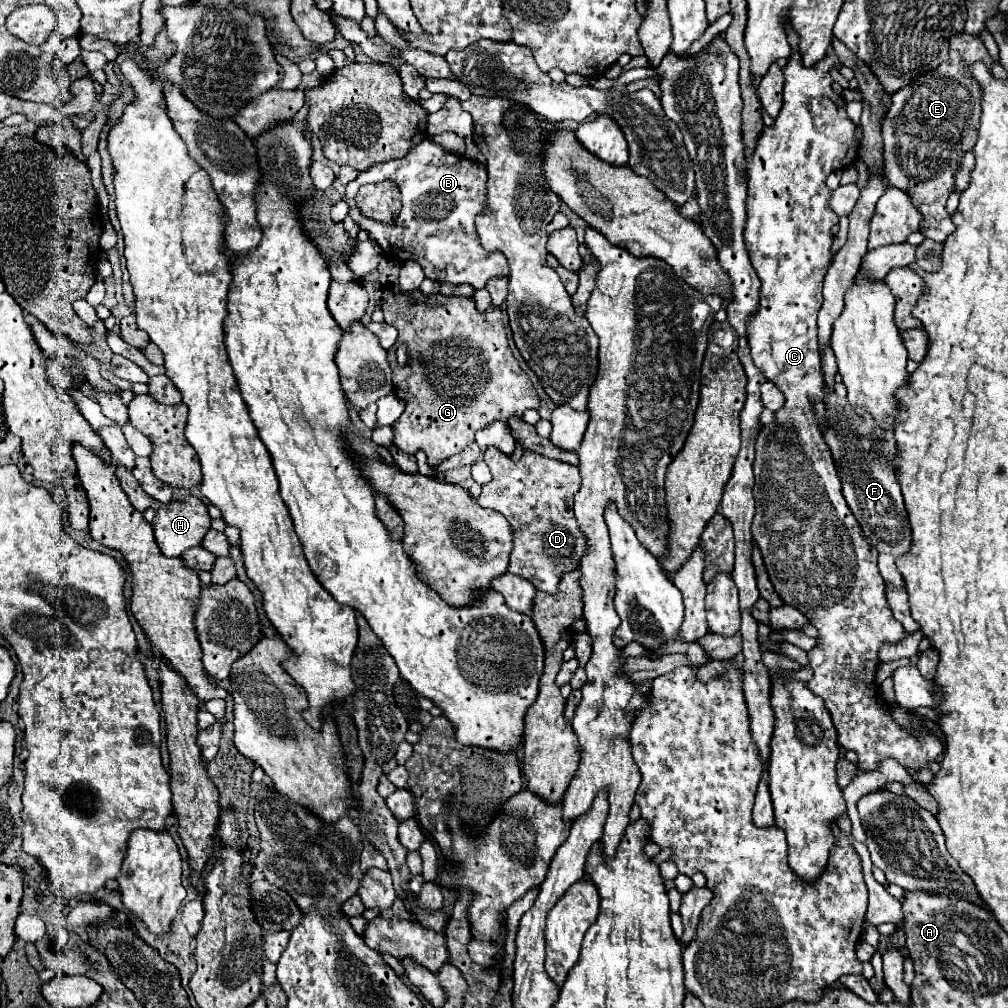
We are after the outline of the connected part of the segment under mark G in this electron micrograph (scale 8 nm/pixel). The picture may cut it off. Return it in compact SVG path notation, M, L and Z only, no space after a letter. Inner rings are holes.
M412 292L412 296L418 298L416 304L408 302L410 294L402 294L394 304L382 304L384 322L398 330L398 342L388 350L388 362L394 372L394 392L406 404L392 430L394 444L402 452L416 454L422 450L426 462L436 468L472 444L476 430L492 422L508 424L512 416L522 418L528 408L538 410L540 398L508 346L498 306L478 312L472 298L436 296L442 304L430 308L426 306L428 296L422 292ZM400 344L408 348L406 366L396 362Z

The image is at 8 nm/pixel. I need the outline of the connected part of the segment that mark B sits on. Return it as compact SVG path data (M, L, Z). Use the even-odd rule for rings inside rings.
M424 140L414 146L404 158L376 164L360 172L346 186L344 194L350 206L350 218L368 230L370 240L374 240L386 258L406 262L414 260L422 266L426 278L434 282L446 282L452 286L470 284L476 290L484 288L490 278L508 276L508 262L502 252L486 252L480 244L474 218L482 212L486 202L486 166L466 156L446 152L440 144ZM392 180L402 190L402 212L394 226L370 220L358 212L354 206L356 190L368 182Z

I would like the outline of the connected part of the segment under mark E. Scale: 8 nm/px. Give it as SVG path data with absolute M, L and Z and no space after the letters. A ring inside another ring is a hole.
M956 34L956 38L950 38L948 62L942 62L936 70L922 74L916 82L904 86L904 90L892 94L890 110L882 122L884 162L890 186L910 194L924 216L920 232L940 244L954 232L944 204L954 188L956 162L976 144L976 80L968 66L978 60L988 68L994 64L978 36Z

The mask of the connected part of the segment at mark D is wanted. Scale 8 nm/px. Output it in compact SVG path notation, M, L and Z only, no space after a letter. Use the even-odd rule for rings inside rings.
M492 446L484 452L484 462L492 472L492 480L482 486L476 502L500 512L514 532L508 572L536 584L536 590L554 594L560 578L568 570L574 570L586 552L584 534L572 512L574 494L580 490L578 466L544 458L532 450L524 450L522 458L512 462L510 456Z

